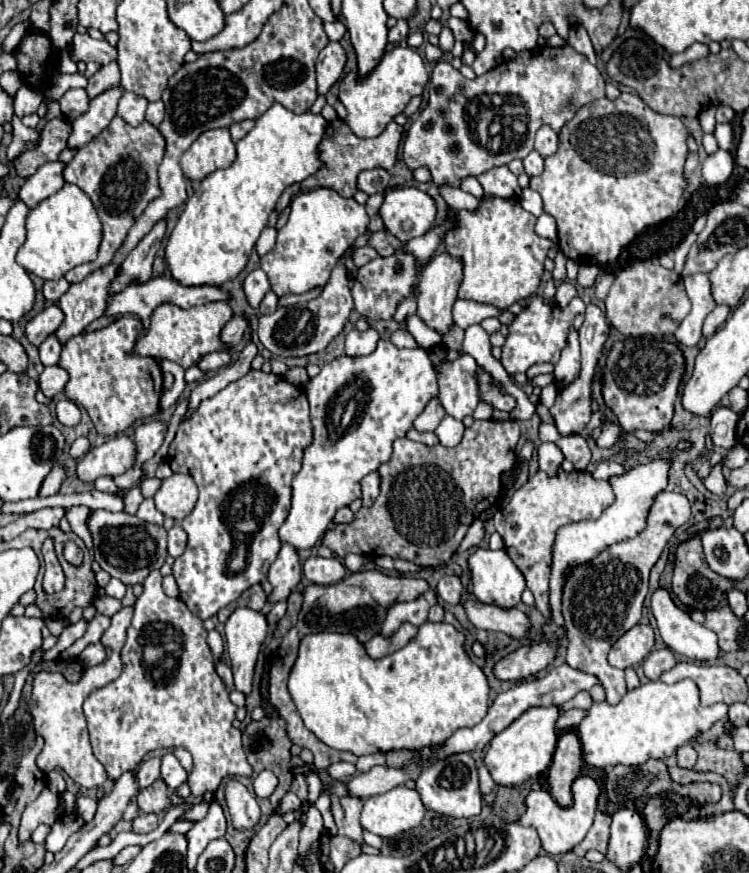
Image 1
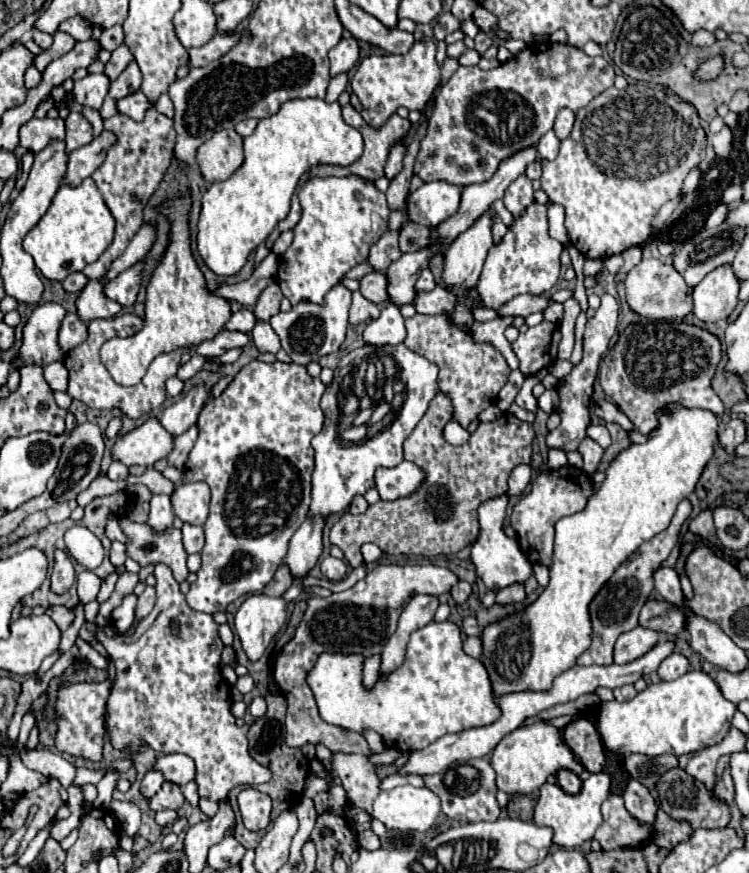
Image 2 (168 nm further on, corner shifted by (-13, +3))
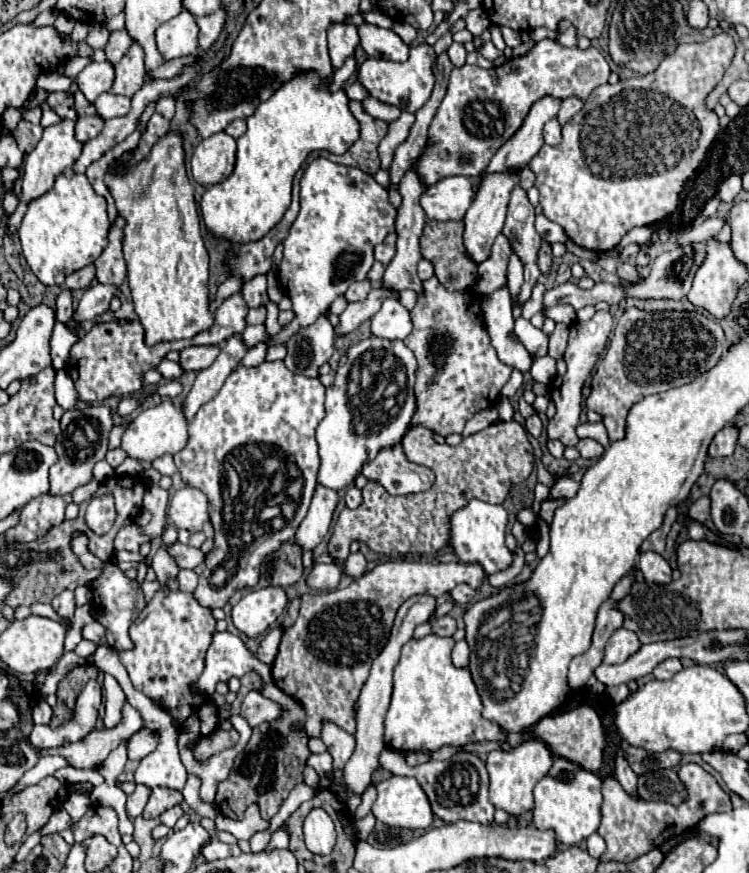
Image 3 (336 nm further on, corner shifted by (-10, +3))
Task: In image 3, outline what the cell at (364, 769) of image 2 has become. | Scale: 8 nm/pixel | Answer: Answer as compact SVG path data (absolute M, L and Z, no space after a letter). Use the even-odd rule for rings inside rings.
M331 723L323 725L321 739L327 745L329 755L333 757L333 775L335 775L335 779L341 779L343 767L347 765L347 761L355 753L355 739L349 733L343 733L343 729L339 729L337 725L331 725Z

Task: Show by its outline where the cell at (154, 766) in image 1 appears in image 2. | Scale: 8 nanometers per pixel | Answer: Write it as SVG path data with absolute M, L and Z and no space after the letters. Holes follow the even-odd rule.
M148 771L146 777L144 777L142 783L140 783L140 793L142 793L142 797L150 799L150 797L162 787L162 783L164 783L162 773L158 773L158 771Z

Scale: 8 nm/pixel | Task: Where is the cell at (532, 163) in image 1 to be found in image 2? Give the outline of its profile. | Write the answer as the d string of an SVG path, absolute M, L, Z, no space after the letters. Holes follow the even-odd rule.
M550 129L550 131L546 133L546 137L542 137L542 141L538 143L538 157L552 161L552 159L558 155L558 149L560 149L560 139L558 139L558 137L554 135L554 131Z

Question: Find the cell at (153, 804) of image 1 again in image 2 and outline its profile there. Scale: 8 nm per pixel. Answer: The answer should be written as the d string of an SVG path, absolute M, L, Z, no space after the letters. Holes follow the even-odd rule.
M164 783L162 789L150 799L150 809L152 811L162 811L162 809L180 809L184 805L184 795L178 785L174 783Z

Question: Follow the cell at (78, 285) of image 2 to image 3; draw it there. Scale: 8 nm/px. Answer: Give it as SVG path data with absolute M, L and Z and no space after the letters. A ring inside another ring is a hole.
M87 265L87 267L83 267L83 269L79 269L79 271L71 273L71 275L67 275L67 279L65 279L65 287L71 289L71 291L87 289L93 277L95 277L95 267L93 267L93 265Z

